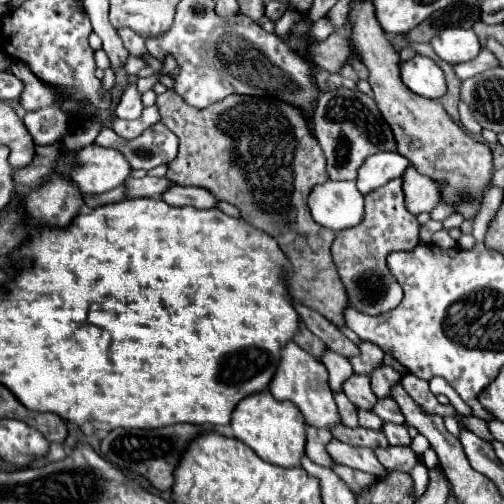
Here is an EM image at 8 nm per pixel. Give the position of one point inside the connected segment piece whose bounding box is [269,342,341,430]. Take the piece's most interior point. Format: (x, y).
(301, 378)

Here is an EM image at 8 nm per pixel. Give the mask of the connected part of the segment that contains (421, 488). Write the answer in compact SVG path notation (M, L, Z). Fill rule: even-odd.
M419 462L417 468L411 470L411 478L413 478L413 500L417 500L425 494L429 484L429 470L425 468L423 462Z

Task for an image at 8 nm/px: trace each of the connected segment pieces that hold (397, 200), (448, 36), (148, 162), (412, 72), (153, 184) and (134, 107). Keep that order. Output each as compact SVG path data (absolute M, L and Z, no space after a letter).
M395 178L393 182L387 182L385 186L369 192L365 196L365 218L361 224L349 230L337 232L337 238L333 242L333 262L337 266L337 274L345 286L347 300L351 308L357 308L363 314L385 314L393 310L401 298L403 290L397 284L395 276L387 268L387 254L395 250L409 250L415 248L419 242L419 222L417 218L407 212L403 202L403 190L401 190L401 178Z
M462 26L445 28L445 32L437 34L431 40L431 46L433 46L435 54L449 64L467 62L479 54L477 34L473 29L464 29Z
M161 122L149 126L139 138L123 140L111 128L103 128L97 134L97 144L119 150L131 168L151 170L159 164L169 164L177 156L177 136Z
M415 56L401 64L401 80L411 92L431 100L439 100L447 92L443 70L425 56Z
M129 176L129 180L125 180L125 196L127 198L137 198L137 196L149 196L149 198L161 198L161 192L165 192L171 186L171 182L167 178L133 178Z
M131 84L125 94L121 96L121 102L117 106L117 118L125 118L125 120L137 120L141 116L143 104L141 104L141 94L137 92L135 84Z

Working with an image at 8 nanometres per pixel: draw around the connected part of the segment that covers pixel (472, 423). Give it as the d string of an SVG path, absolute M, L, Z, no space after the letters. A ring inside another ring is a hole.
M461 416L461 422L475 432L477 436L481 436L485 442L493 442L493 436L489 436L489 428L485 428L485 420L479 420L475 416Z

